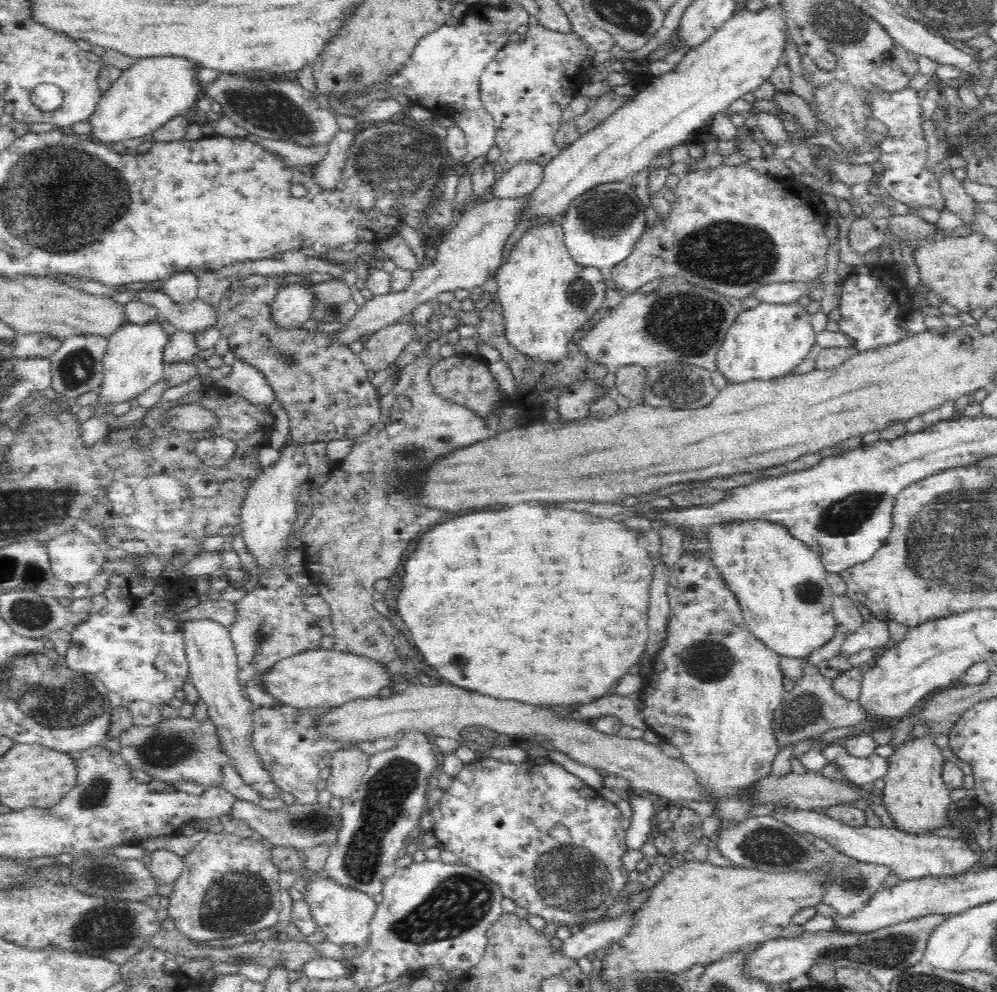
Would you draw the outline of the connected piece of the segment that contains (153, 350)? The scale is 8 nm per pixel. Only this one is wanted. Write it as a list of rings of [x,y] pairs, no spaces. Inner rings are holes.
[[[158,321],[142,325],[129,323],[112,334],[103,358],[103,379],[99,387],[100,396],[94,403],[94,417],[104,419],[113,414],[114,408],[120,404],[134,405],[144,392],[163,380],[163,352],[168,339]]]

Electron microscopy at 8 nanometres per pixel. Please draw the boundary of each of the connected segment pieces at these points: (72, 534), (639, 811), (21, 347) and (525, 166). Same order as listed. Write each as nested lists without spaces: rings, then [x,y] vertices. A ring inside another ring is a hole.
[[[70,530],[47,543],[50,564],[58,578],[75,585],[88,583],[108,562],[104,546],[98,546],[79,530]]]
[[[630,790],[624,796],[632,807],[631,825],[625,831],[626,843],[632,850],[640,850],[651,841],[652,828],[655,827],[656,808],[650,798],[638,794],[638,791]]]
[[[22,334],[13,344],[12,356],[16,360],[51,358],[60,345],[60,341],[47,334]]]
[[[520,161],[507,171],[499,171],[492,185],[492,196],[504,198],[520,198],[529,195],[540,183],[544,167],[534,161]]]

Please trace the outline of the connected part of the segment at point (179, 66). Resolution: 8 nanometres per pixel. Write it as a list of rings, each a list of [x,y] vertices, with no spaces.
[[[171,55],[135,60],[130,68],[124,70],[120,78],[100,98],[100,102],[96,106],[96,112],[88,120],[91,125],[89,137],[107,145],[124,142],[130,140],[130,138],[140,138],[146,136],[146,134],[152,134],[172,118],[186,114],[203,97],[205,84],[198,80],[200,67],[188,58]]]

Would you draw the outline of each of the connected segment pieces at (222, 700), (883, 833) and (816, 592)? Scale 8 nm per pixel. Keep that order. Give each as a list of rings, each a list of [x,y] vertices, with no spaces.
[[[197,618],[186,621],[181,629],[189,664],[189,677],[198,690],[200,698],[208,706],[208,716],[212,717],[212,721],[218,725],[218,733],[223,738],[224,749],[234,759],[234,769],[240,774],[243,782],[253,790],[256,790],[256,792],[259,792],[262,798],[276,798],[276,796],[280,795],[281,790],[272,782],[268,771],[263,769],[263,765],[257,759],[257,754],[248,747],[249,731],[252,728],[249,711],[250,703],[242,695],[242,690],[238,682],[239,666],[237,665],[237,652],[229,629],[213,618]]]
[[[777,807],[770,816],[803,837],[812,834],[815,838],[826,840],[831,844],[831,850],[835,852],[840,852],[861,862],[886,865],[902,881],[964,874],[979,864],[980,855],[972,849],[970,839],[940,837],[933,835],[932,832],[910,833],[901,831],[894,826],[876,828],[866,824],[861,827],[851,827],[819,811],[797,809],[789,812],[783,807]]]
[[[768,521],[732,522],[732,525],[712,528],[708,538],[712,561],[720,567],[728,587],[736,593],[744,622],[752,634],[781,657],[807,659],[812,652],[828,644],[838,630],[833,613],[835,594],[826,581],[826,569],[820,556],[796,540],[780,525]]]

